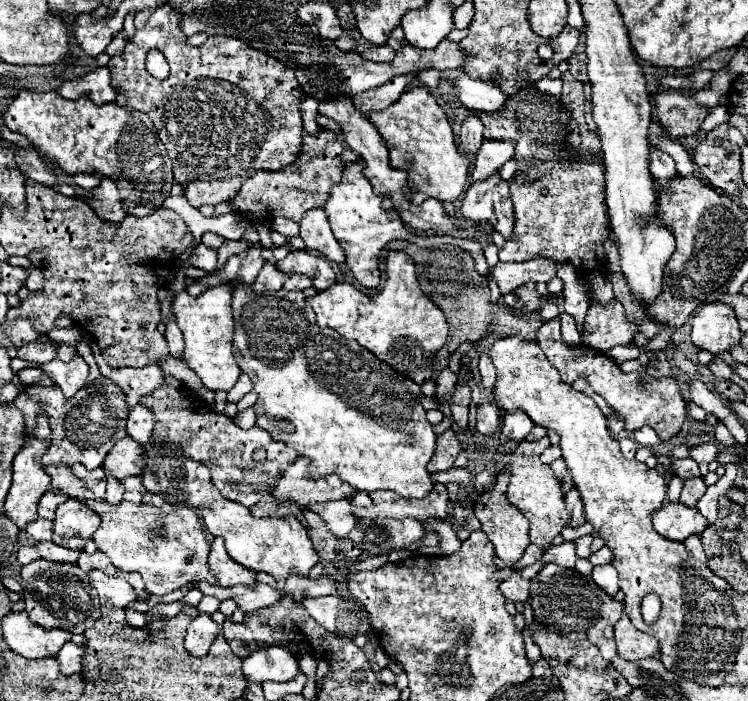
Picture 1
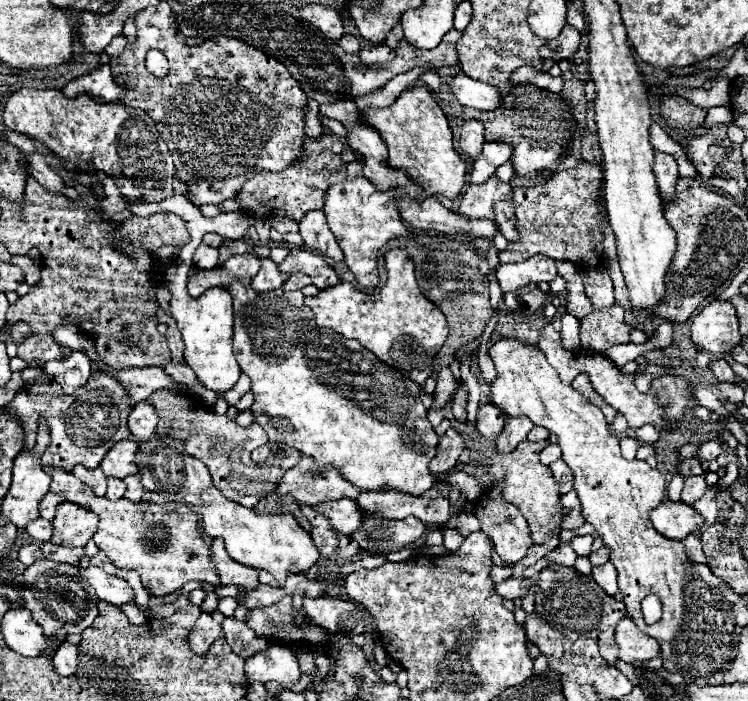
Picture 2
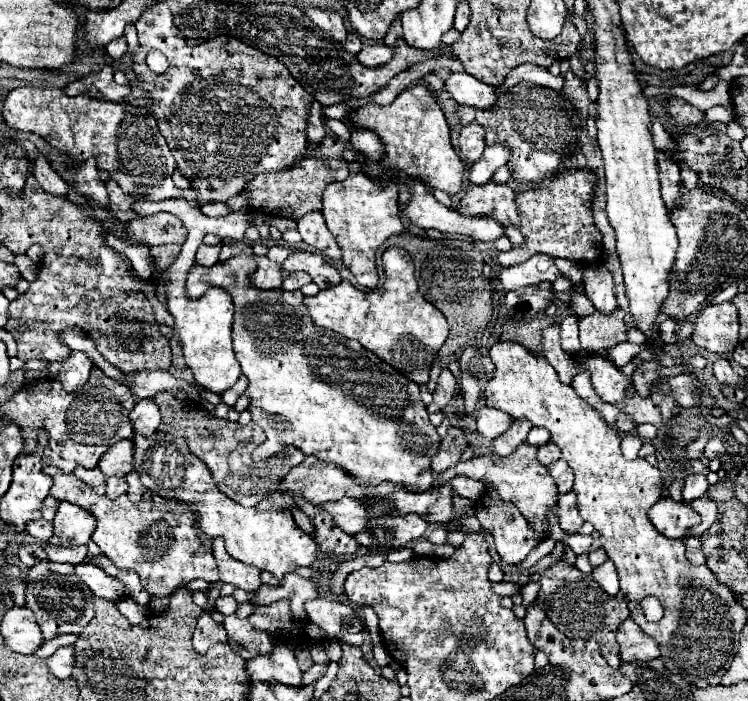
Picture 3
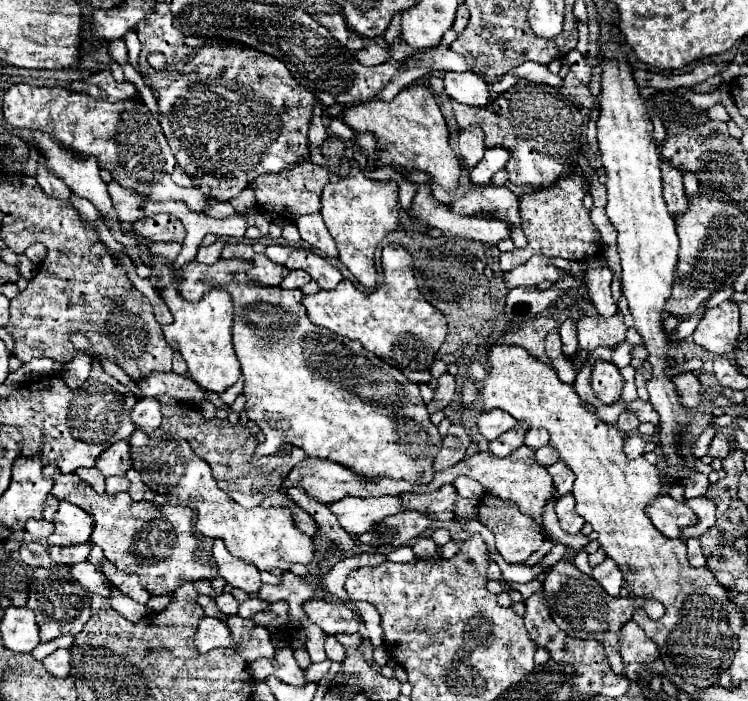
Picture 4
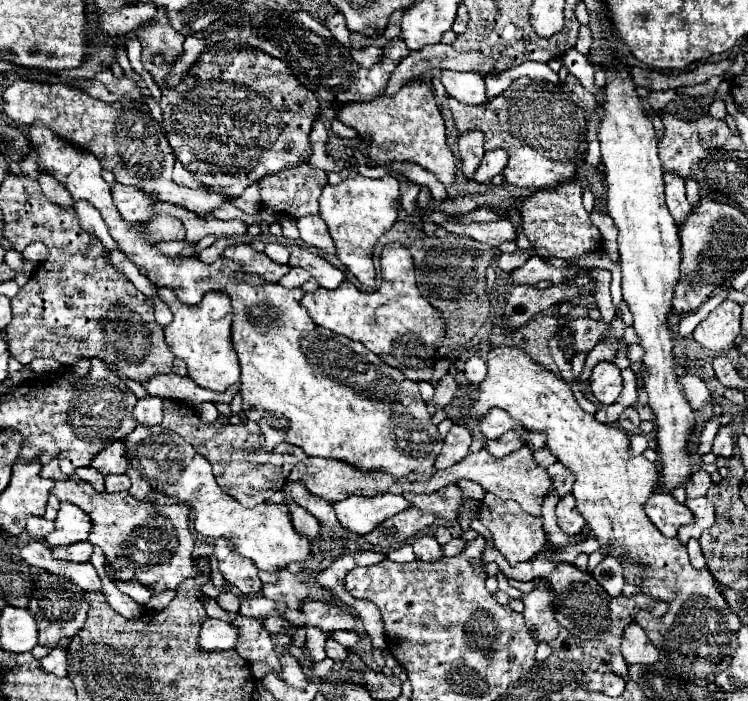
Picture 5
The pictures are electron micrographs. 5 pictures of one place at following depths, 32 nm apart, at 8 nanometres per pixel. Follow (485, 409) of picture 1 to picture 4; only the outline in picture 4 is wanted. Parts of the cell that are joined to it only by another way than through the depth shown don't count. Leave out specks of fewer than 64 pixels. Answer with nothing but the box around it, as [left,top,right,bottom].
[478,410,516,440]

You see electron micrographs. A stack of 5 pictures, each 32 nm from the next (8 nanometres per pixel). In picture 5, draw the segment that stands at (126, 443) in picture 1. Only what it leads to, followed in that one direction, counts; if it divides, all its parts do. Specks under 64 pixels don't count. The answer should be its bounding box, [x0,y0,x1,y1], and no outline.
[92,442,128,476]

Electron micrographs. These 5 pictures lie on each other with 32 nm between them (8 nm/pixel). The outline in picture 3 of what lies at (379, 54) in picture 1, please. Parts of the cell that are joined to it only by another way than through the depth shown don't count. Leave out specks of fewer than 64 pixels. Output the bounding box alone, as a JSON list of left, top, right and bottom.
[356,44,392,66]

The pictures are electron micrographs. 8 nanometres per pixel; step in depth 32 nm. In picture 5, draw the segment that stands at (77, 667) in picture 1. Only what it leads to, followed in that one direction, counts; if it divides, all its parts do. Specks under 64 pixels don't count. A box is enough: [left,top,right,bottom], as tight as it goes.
[40,648,68,678]

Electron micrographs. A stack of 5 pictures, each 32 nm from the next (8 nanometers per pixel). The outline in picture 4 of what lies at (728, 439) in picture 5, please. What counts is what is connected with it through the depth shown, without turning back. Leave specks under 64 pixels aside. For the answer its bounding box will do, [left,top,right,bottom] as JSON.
[708,430,730,458]

